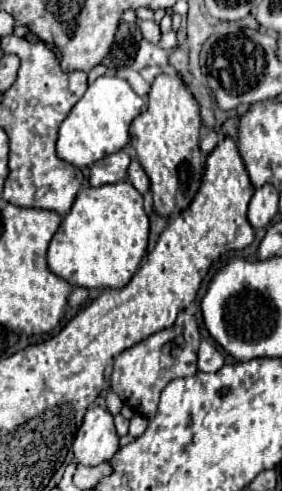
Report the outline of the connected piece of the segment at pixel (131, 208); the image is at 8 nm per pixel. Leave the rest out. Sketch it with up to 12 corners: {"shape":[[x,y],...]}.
{"shape":[[128,181],[80,189],[50,241],[70,285],[120,289],[148,245]]}

